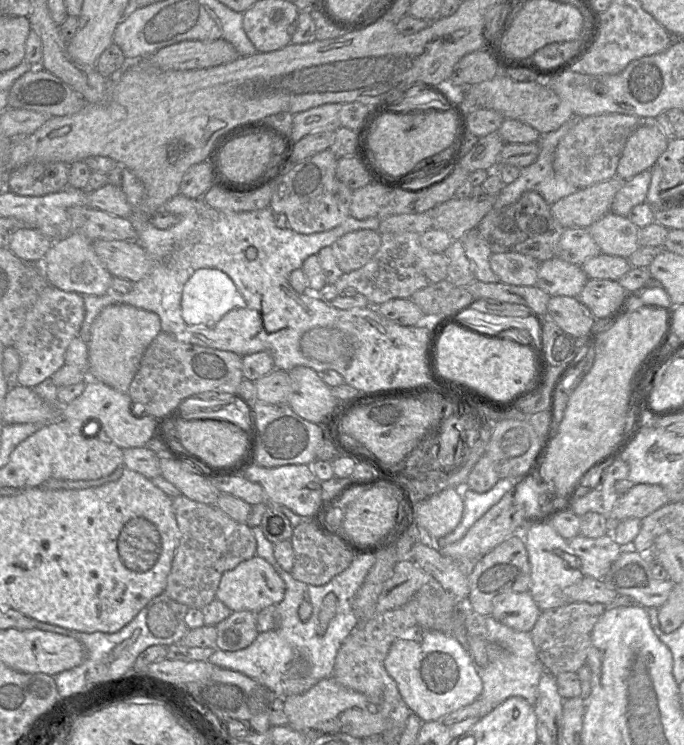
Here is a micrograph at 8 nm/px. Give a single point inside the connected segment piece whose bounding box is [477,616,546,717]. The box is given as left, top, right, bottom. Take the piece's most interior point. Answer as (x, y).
(518, 672)

